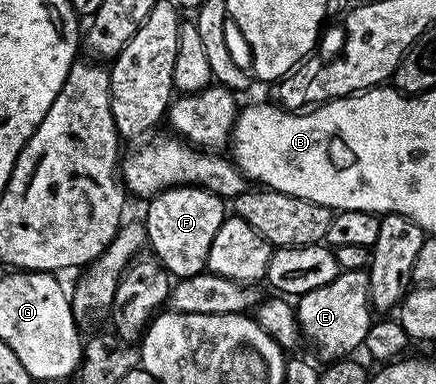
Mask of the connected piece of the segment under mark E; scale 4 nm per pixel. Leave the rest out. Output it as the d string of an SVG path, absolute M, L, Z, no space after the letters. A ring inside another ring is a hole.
M368 269L341 270L331 284L323 284L323 288L315 288L296 299L295 313L300 337L304 341L306 338L317 349L322 363L348 358L357 352L353 350L360 351L364 347L371 321L368 282Z

